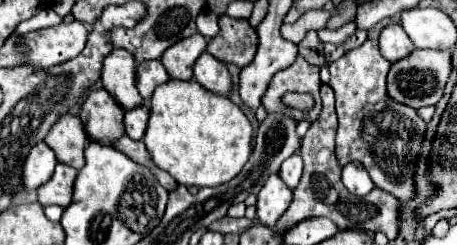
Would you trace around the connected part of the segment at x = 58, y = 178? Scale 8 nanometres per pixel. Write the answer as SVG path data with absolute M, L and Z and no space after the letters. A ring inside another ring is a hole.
M57 163L53 177L43 183L37 193L39 193L39 203L45 205L61 205L67 207L71 203L71 193L73 193L73 181L75 181L77 171L65 163Z

